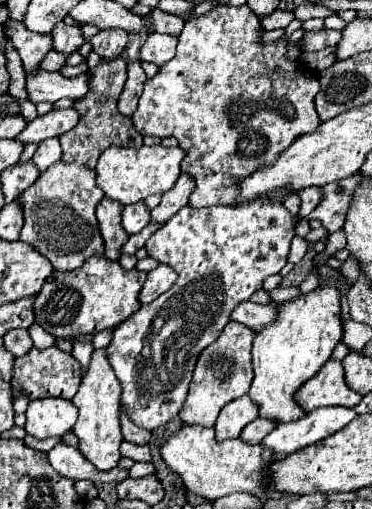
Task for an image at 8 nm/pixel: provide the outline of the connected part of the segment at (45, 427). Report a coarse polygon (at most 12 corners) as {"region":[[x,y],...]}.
{"region":[[69,399],[29,401],[25,431],[63,437],[77,421]]}

